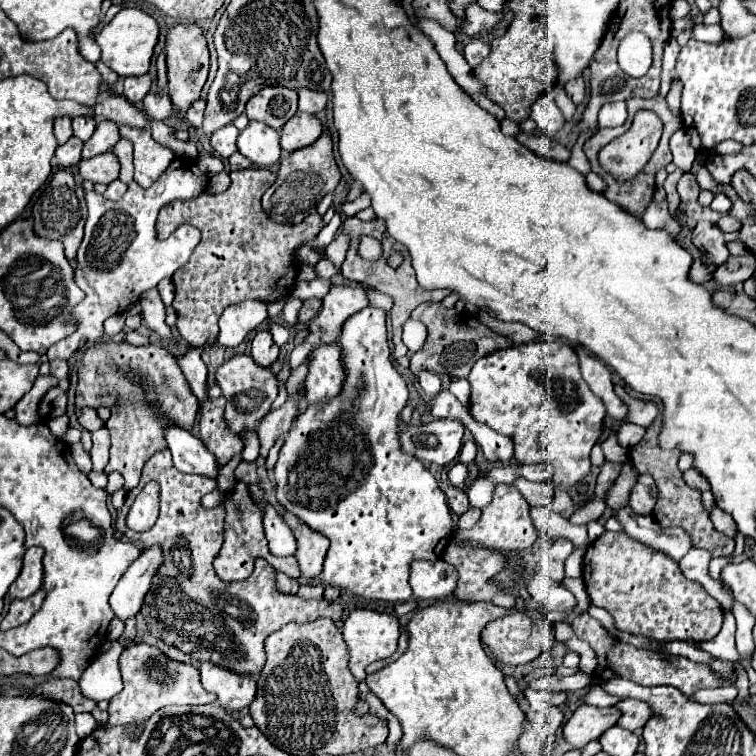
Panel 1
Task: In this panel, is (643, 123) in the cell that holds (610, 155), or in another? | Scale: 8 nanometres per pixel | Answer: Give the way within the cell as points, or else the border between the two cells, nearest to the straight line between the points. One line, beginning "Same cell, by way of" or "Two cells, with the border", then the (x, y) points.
Same cell, by way of (627, 139)

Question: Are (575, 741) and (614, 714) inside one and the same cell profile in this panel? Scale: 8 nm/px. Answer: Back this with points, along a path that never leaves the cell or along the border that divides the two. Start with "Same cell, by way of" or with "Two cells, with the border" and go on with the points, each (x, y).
Same cell, by way of (595, 725)

